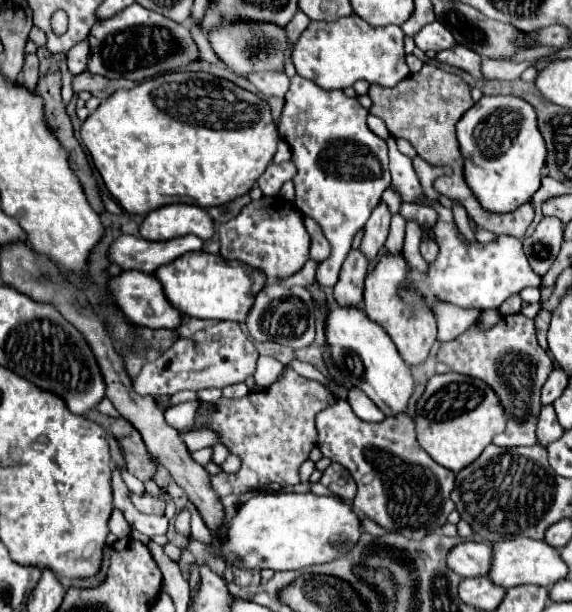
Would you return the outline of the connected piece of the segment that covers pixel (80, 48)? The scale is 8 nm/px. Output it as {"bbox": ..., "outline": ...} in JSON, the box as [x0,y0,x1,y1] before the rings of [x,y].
{"bbox":[66,41,90,75],"outline":[[[82,41],[78,45],[74,45],[68,53],[66,53],[66,61],[68,61],[68,69],[72,75],[80,75],[82,71],[88,69],[88,55],[90,55],[90,47],[88,41]]]}

